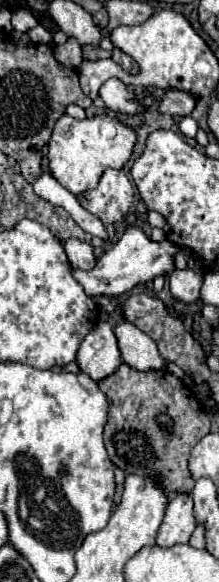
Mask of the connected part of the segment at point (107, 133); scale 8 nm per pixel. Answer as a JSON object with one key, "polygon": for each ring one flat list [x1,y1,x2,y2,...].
{"polygon":[[64,114,56,122,48,144,48,166,52,170,52,176,72,194,92,190,96,188,106,168,122,168,130,160,136,144,136,134,136,128,126,126,112,114,94,114,86,116,84,120]]}

